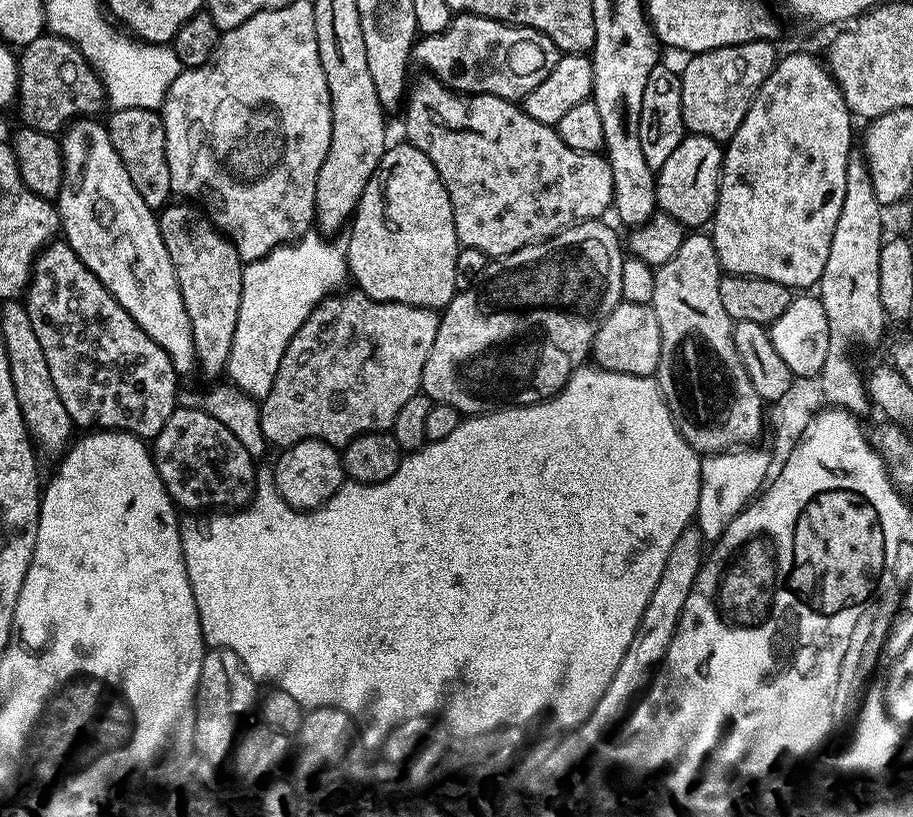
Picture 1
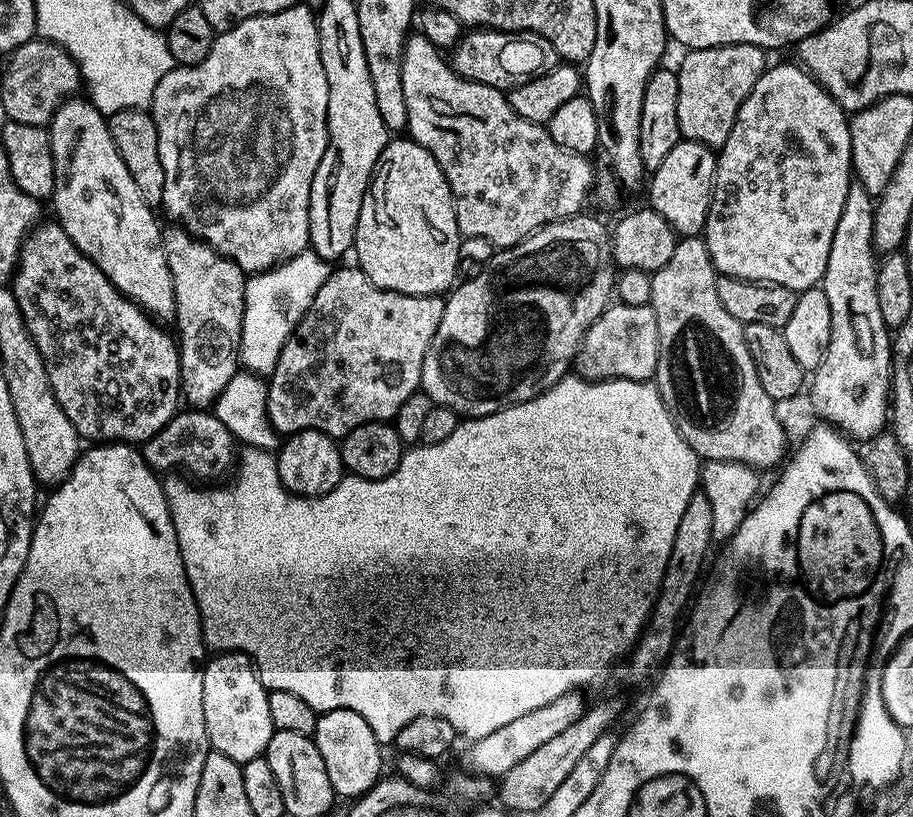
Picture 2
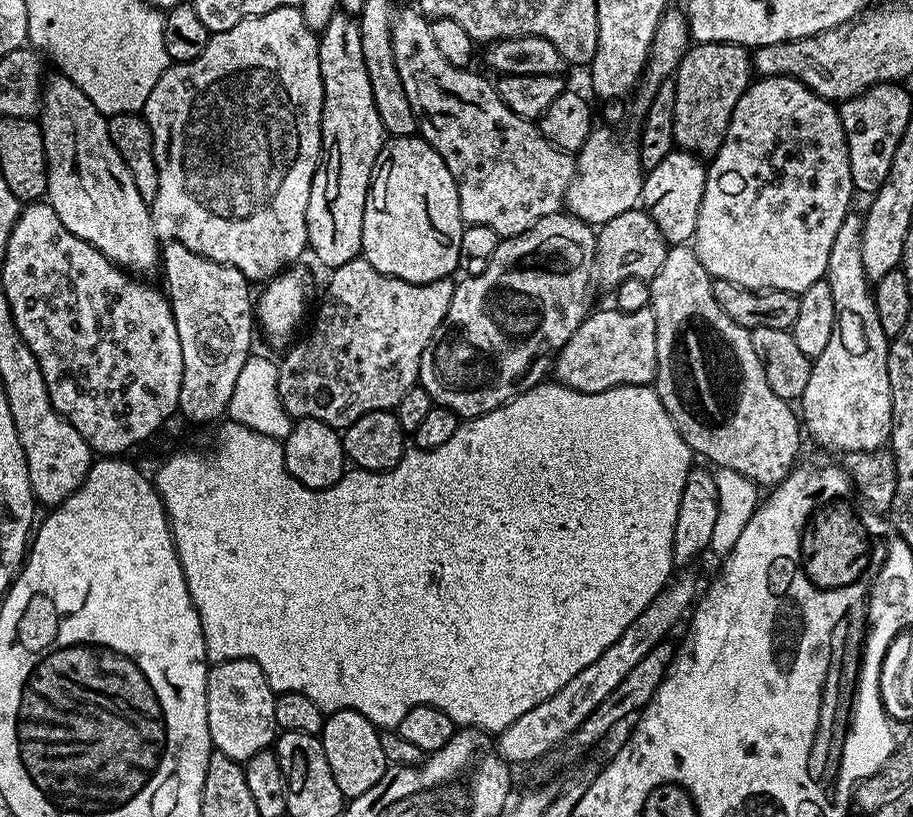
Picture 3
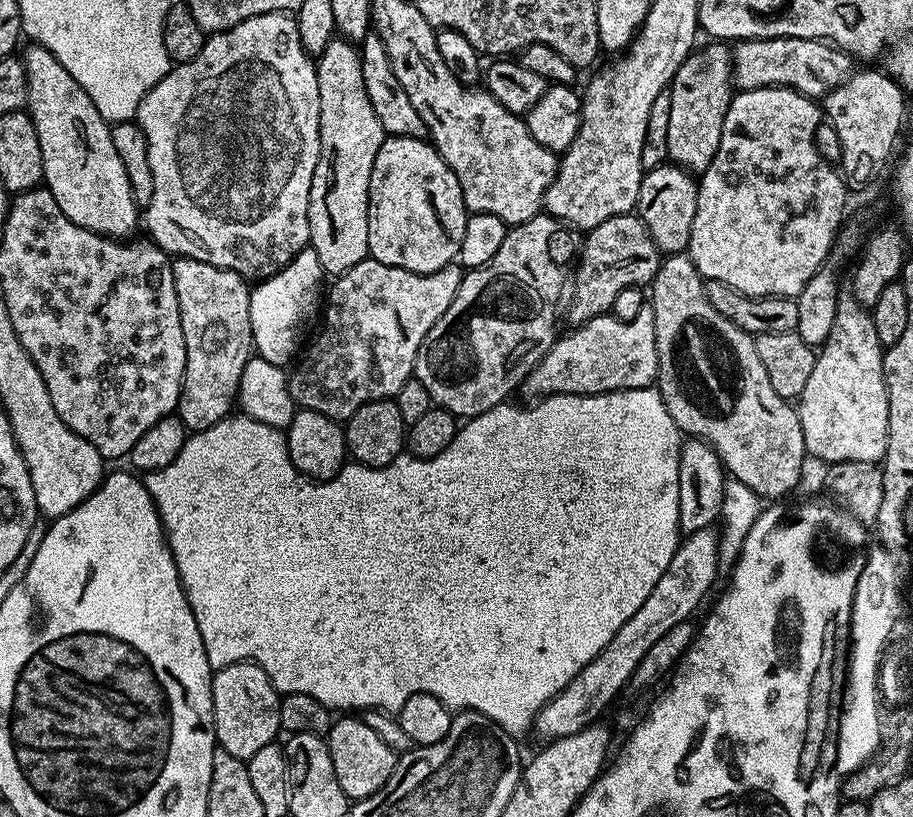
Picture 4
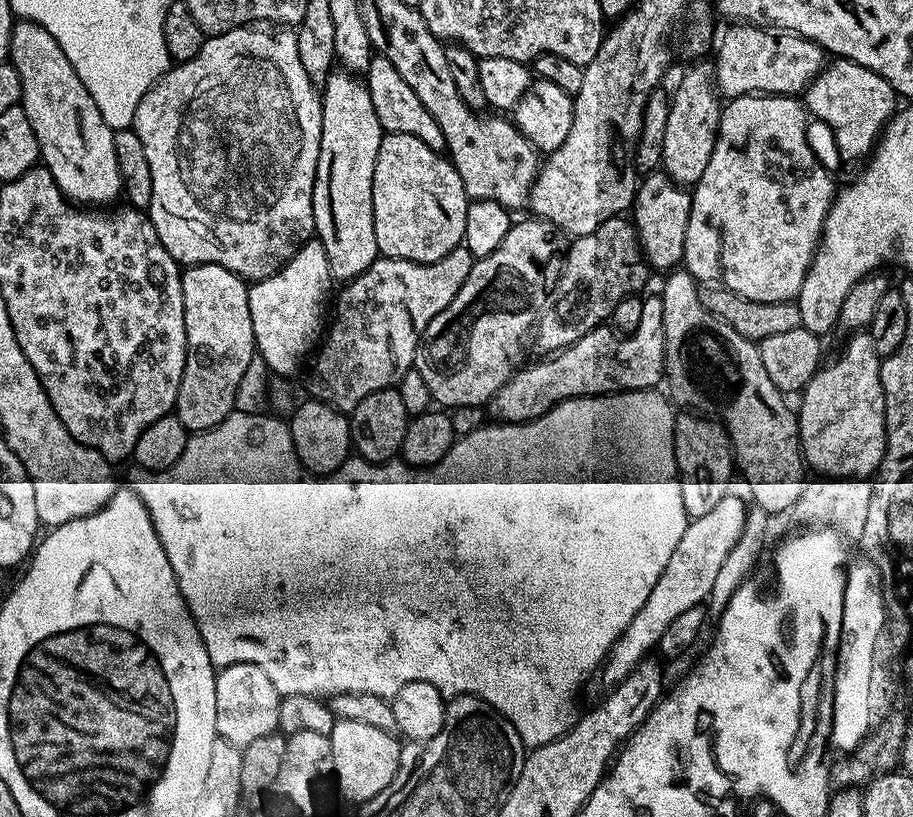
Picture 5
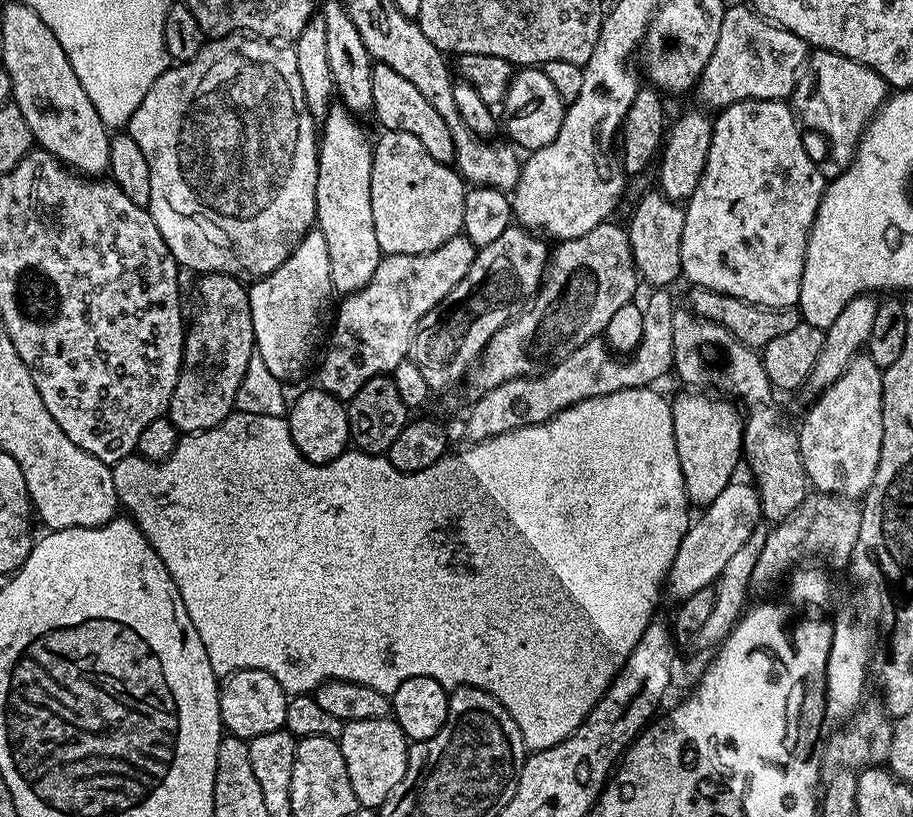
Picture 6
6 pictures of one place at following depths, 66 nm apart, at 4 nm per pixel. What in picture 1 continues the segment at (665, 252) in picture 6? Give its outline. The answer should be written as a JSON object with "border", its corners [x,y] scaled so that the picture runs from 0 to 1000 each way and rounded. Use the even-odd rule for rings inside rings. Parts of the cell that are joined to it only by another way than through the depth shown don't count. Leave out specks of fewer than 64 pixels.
{"border":[[[750,165],[748,174],[729,193],[729,200],[719,212],[719,252],[734,262],[754,282],[767,282],[784,261],[789,209],[793,202],[793,181],[790,173],[772,166]]]}

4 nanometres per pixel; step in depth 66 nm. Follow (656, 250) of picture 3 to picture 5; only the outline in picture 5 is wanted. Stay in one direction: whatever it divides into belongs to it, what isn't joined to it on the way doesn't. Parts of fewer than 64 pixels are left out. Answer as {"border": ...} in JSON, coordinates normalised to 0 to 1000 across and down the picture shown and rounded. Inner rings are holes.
{"border":[[[682,263],[669,264],[646,286],[625,295],[613,339],[605,353],[605,373],[589,387],[593,432],[608,433],[633,419],[637,409],[658,400],[669,388],[681,365],[700,359],[710,343],[712,329],[697,291],[697,277]]]}

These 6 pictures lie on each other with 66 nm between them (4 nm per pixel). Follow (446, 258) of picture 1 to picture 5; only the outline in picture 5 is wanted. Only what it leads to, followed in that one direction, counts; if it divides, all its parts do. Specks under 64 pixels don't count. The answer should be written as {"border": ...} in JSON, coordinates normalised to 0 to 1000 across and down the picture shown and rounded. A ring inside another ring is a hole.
{"border":[[[427,162],[421,165],[418,174],[414,179],[414,198],[410,198],[410,218],[407,219],[407,251],[410,252],[410,291],[414,296],[414,310],[416,313],[426,313],[427,316],[436,316],[437,318],[448,318],[449,321],[458,321],[459,323],[470,323],[471,321],[480,321],[480,316],[484,316],[488,311],[493,311],[493,306],[505,302],[510,286],[510,257],[515,246],[510,233],[506,228],[506,218],[502,218],[502,208],[496,203],[490,190],[471,184],[471,179],[467,179],[467,174],[458,174],[458,169],[453,169],[449,164],[436,164]]]}

